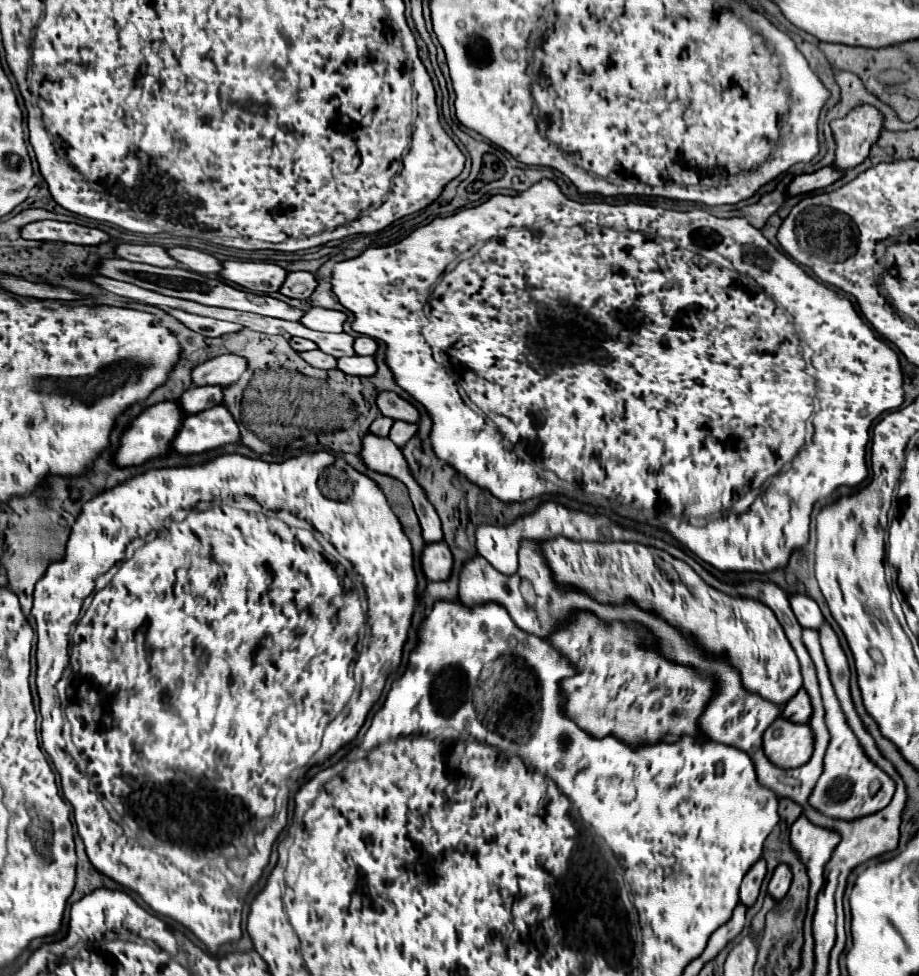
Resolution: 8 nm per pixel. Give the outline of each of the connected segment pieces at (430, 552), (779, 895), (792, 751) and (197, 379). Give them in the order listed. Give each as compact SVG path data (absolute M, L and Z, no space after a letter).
M437 542L437 546L425 546L421 554L421 570L427 582L449 580L451 564L453 564L453 556L445 542Z
M777 866L777 870L773 872L773 878L769 882L769 896L775 900L775 902L781 902L789 890L789 884L791 884L791 874L789 874L789 866Z
M777 718L763 734L763 752L779 768L799 768L813 752L809 726Z
M223 354L195 366L191 372L191 380L195 386L229 386L239 380L239 376L247 370L247 360L235 354Z

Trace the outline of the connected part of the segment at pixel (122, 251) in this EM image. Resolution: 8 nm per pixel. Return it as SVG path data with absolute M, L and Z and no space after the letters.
M119 244L119 246L115 246L115 254L119 258L131 260L131 262L143 262L143 264L161 266L161 268L173 268L177 264L177 262L173 262L173 258L169 258L169 254L165 254L165 248L155 246L155 244L147 244L147 246Z

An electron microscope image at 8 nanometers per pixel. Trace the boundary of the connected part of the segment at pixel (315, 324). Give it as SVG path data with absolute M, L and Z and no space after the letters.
M307 308L303 318L299 320L303 326L319 332L341 332L343 322L347 316L337 310L327 310L327 308Z

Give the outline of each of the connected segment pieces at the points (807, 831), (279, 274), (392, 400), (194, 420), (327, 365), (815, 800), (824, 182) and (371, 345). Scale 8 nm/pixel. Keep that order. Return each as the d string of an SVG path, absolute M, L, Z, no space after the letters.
M799 816L799 820L791 826L789 842L795 854L799 856L799 860L805 864L811 880L809 908L805 918L805 928L811 928L811 920L815 914L815 896L823 886L823 868L825 868L825 862L829 860L829 854L833 852L833 846L837 846L839 838L831 830L817 828L805 816Z
M225 260L221 264L219 276L227 282L233 282L253 294L271 294L281 288L285 282L285 270L269 262L243 262L243 260Z
M381 392L377 396L377 408L383 416L387 416L391 420L403 420L403 422L411 422L411 424L419 422L417 408L413 404L409 404L407 400L403 400L401 396L397 396L395 392Z
M219 404L203 414L185 416L177 436L171 442L171 448L177 454L189 456L215 450L231 442L239 442L239 428L229 410Z
M311 350L311 352L301 352L299 354L307 364L311 364L313 368L323 368L323 370L331 370L337 368L337 360L333 360L333 356L321 352L321 350Z
M803 630L801 640L815 664L815 670L817 670L819 690L821 690L821 698L823 698L823 706L825 706L825 724L827 724L829 736L831 736L827 752L825 752L825 760L823 760L823 774L819 776L815 788L811 790L809 804L829 818L839 818L839 820L847 820L847 822L863 818L863 816L871 816L871 814L883 810L891 802L893 792L895 792L895 782L883 770L873 766L873 762L869 762L869 758L865 758L865 752L861 750L861 746L857 746L857 738L849 730L845 716L841 714L841 706L837 706L837 696L833 694L833 686L829 682L829 670L823 660L823 654L821 654L817 630Z
M825 166L813 174L803 174L803 176L797 176L791 184L789 184L789 196L793 194L809 194L809 192L815 192L815 190L821 190L821 188L827 188L829 184L837 182L843 178L843 170L839 170L837 166Z
M359 336L359 338L355 340L353 348L355 348L355 354L357 354L357 356L373 356L375 350L377 350L377 342L375 342L375 340L369 340L369 338L365 338L365 336Z

